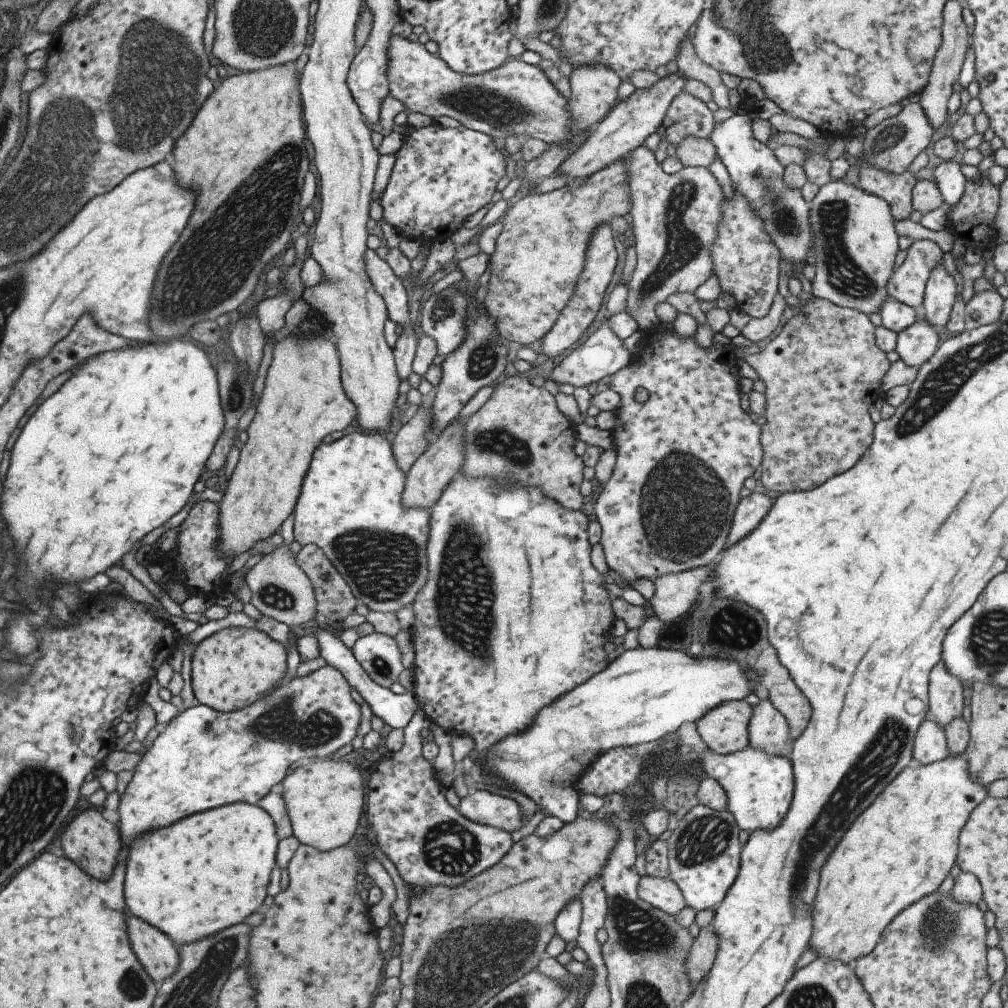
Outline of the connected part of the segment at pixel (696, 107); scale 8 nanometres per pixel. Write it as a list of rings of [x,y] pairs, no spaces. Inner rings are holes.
[[[683,90],[671,100],[662,120],[666,142],[673,146],[684,136],[707,139],[713,123],[712,112],[705,103]]]

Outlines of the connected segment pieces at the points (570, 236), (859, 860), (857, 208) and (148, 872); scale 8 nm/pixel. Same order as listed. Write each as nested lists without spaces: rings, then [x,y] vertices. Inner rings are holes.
[[[624,156],[619,160],[611,163],[608,167],[597,171],[594,175],[591,175],[586,182],[580,187],[572,192],[566,190],[563,186],[557,190],[548,193],[535,193],[531,195],[524,196],[523,198],[517,199],[514,204],[511,204],[509,208],[507,207],[505,212],[502,214],[499,221],[502,224],[501,231],[497,235],[496,244],[494,246],[493,253],[488,256],[490,278],[487,281],[487,290],[484,296],[484,308],[488,312],[488,315],[494,321],[494,325],[498,335],[504,342],[513,341],[521,346],[534,347],[540,338],[551,328],[554,320],[557,318],[558,312],[565,306],[567,299],[571,296],[573,292],[575,281],[579,273],[581,272],[584,259],[584,248],[586,247],[587,241],[590,239],[590,234],[594,231],[597,225],[600,225],[605,221],[608,225],[612,216],[620,215],[626,218],[628,214],[628,194],[626,189],[626,177],[624,176],[624,170],[622,167],[622,160]]]
[[[963,754],[948,755],[928,765],[912,762],[899,776],[867,806],[851,824],[839,844],[827,856],[823,870],[819,870],[819,888],[813,898],[811,922],[813,930],[808,948],[815,950],[816,959],[839,961],[851,966],[854,960],[868,955],[877,944],[883,929],[899,912],[913,901],[935,892],[954,865],[958,836],[971,810],[987,795],[986,787],[967,776],[967,761]]]
[[[829,181],[808,202],[813,270],[812,296],[863,313],[879,312],[889,298],[886,284],[899,250],[897,233],[887,203],[845,181]]]
[[[233,803],[231,806],[221,806],[217,810],[197,813],[191,818],[185,817],[181,822],[177,822],[173,826],[169,825],[165,829],[158,828],[154,831],[149,831],[131,841],[128,848],[122,884],[125,910],[136,919],[142,920],[162,932],[176,947],[182,947],[214,935],[216,932],[241,923],[249,914],[263,909],[261,908],[261,902],[263,902],[263,896],[267,894],[265,888],[267,888],[267,882],[269,882],[269,872],[276,866],[275,853],[278,842],[272,818],[264,810],[261,810],[261,807],[247,803]]]

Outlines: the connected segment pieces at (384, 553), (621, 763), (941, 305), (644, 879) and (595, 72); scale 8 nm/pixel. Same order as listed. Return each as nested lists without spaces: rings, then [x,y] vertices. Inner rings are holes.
[[[351,432],[342,435],[340,438],[333,440],[327,444],[319,443],[317,448],[313,450],[309,468],[303,477],[299,498],[295,501],[293,514],[293,540],[301,546],[317,545],[319,550],[323,552],[325,558],[331,563],[331,566],[343,577],[348,587],[351,589],[356,602],[359,605],[367,606],[370,610],[381,612],[393,612],[399,610],[401,606],[405,606],[412,602],[417,591],[425,582],[425,540],[427,540],[427,531],[429,528],[429,518],[425,509],[404,509],[400,505],[400,496],[404,485],[404,474],[396,467],[392,457],[390,434],[379,434],[369,432]]]
[[[641,747],[614,748],[602,754],[578,780],[576,789],[608,800],[611,793],[622,794],[641,773]]]
[[[942,262],[931,270],[924,286],[922,296],[923,318],[935,330],[943,328],[953,301],[957,294],[957,288],[951,276],[945,272]]]
[[[649,875],[638,877],[636,895],[642,901],[674,917],[686,904],[681,891],[669,878]]]
[[[585,63],[584,67],[577,65],[573,67],[569,76],[570,99],[568,102],[568,113],[572,122],[572,136],[579,131],[589,129],[591,124],[599,122],[612,107],[611,105],[617,99],[617,87],[620,84],[620,78],[610,70],[609,67],[601,63],[591,63],[590,67]]]

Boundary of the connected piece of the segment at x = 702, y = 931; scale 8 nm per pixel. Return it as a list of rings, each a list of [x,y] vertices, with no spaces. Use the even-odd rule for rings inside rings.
[[[710,924],[700,928],[697,936],[692,940],[689,954],[685,961],[686,973],[693,982],[703,980],[713,964],[715,958],[715,946],[717,946],[717,936]]]

